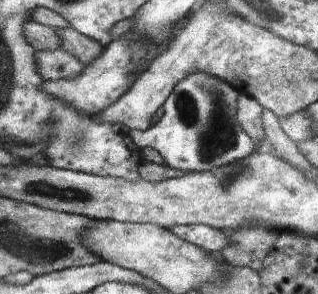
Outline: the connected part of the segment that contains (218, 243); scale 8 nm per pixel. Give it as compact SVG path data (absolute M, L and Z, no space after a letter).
M173 225L168 228L175 236L206 249L211 253L220 252L228 245L228 236L225 232L205 225Z

